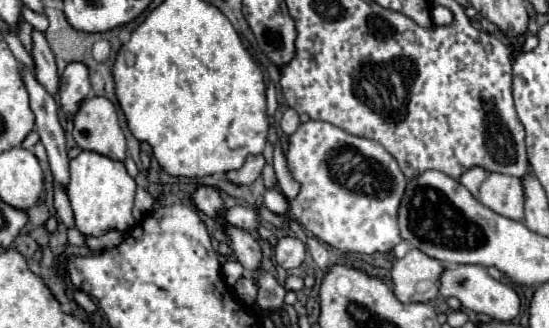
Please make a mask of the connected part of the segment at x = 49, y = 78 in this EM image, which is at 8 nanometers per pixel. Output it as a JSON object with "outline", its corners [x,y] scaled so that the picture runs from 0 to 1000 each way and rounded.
{"outline":[[[60,95],[60,180],[67,247],[86,271],[86,284],[100,290],[107,277],[107,229],[100,204],[100,174],[75,95]]]}

